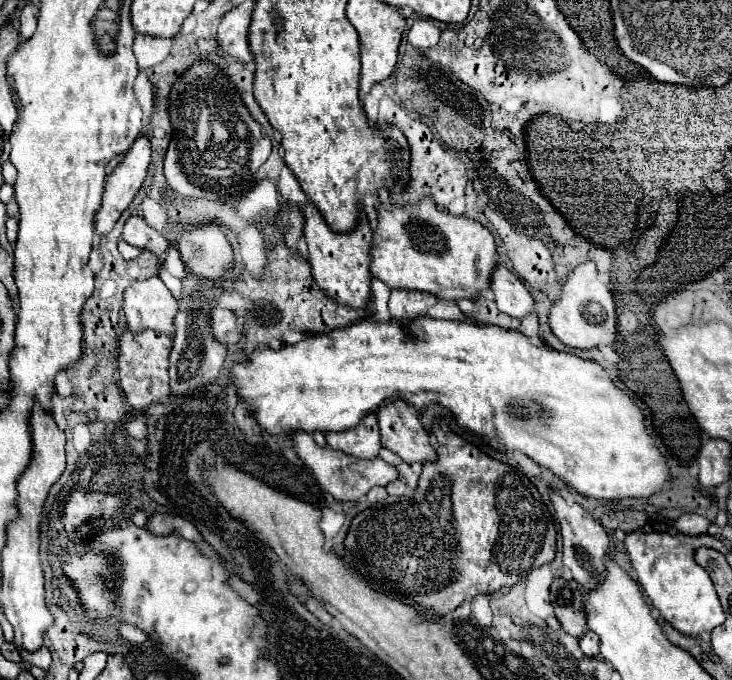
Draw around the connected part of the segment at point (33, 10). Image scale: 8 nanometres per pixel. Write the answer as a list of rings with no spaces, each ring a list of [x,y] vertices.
[[[29,3],[29,5],[25,5],[25,7],[21,9],[21,17],[19,17],[21,29],[19,29],[19,33],[21,33],[23,39],[29,39],[29,37],[35,33],[37,17],[39,17],[39,9],[37,9],[37,5]]]

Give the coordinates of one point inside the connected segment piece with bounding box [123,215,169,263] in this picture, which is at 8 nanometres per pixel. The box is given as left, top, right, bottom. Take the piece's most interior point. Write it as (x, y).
(137, 233)

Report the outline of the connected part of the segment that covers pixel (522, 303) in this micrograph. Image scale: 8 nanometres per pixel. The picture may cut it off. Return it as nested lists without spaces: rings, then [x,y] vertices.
[[[503,263],[495,265],[495,271],[491,275],[491,291],[495,293],[497,309],[511,317],[525,317],[533,311],[533,295],[513,271],[503,267]]]

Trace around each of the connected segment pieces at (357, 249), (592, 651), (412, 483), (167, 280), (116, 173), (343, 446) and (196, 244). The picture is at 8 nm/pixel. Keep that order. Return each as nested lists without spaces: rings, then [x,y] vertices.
[[[309,203],[303,205],[303,237],[309,245],[309,261],[311,261],[311,269],[313,269],[313,277],[317,281],[317,285],[335,301],[355,307],[355,309],[365,309],[365,305],[371,301],[371,289],[369,289],[369,247],[371,247],[371,227],[367,221],[367,215],[361,213],[359,221],[355,225],[355,229],[351,233],[337,233],[333,231],[325,219],[321,217],[321,213]]]
[[[587,631],[579,637],[579,645],[581,645],[581,651],[587,653],[589,657],[597,657],[599,655],[599,639],[595,639],[595,633],[593,631]]]
[[[399,461],[399,463],[395,463],[395,469],[397,469],[397,473],[399,473],[399,477],[411,487],[411,489],[417,489],[417,475],[411,471],[411,467],[407,465],[407,463],[403,463],[403,461]]]
[[[163,267],[160,268],[159,277],[171,291],[172,295],[177,299],[177,301],[180,301],[182,297],[182,281],[172,276]]]
[[[147,127],[141,131],[141,135],[135,139],[135,143],[131,145],[131,149],[125,153],[123,161],[111,171],[111,175],[105,181],[105,193],[103,193],[103,203],[101,209],[95,215],[95,229],[97,235],[107,235],[113,225],[117,223],[119,215],[131,205],[133,197],[137,195],[137,191],[141,189],[145,177],[147,177],[147,169],[151,163],[151,143],[149,143],[149,135],[147,135]]]
[[[375,413],[363,417],[363,421],[355,429],[325,433],[325,441],[331,449],[343,451],[357,459],[375,459],[381,449],[379,425]]]
[[[209,221],[209,223],[199,223],[193,227],[183,227],[183,231],[177,235],[175,239],[177,249],[181,253],[181,261],[185,263],[185,267],[203,281],[211,281],[213,287],[223,289],[221,281],[225,279],[225,273],[235,265],[235,257],[233,257],[233,249],[229,239],[225,237],[223,229],[219,223]]]

